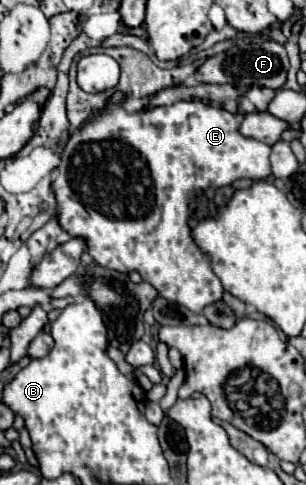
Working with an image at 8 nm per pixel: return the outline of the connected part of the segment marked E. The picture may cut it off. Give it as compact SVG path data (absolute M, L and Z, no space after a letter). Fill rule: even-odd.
M118 93L114 95L114 101L110 103L110 109L106 109L106 113L98 113L98 117L94 117L94 121L90 121L90 125L78 129L78 133L72 133L70 139L64 145L62 151L62 161L56 169L52 187L56 191L56 199L58 199L58 209L60 209L60 225L62 229L66 229L72 237L86 237L88 241L88 253L92 255L92 259L108 269L120 271L120 273L130 273L130 271L138 271L142 275L144 281L148 281L150 285L154 285L158 289L158 295L178 303L194 313L202 313L204 307L212 305L214 301L220 301L224 295L224 287L220 283L220 279L212 273L210 269L210 259L194 245L192 235L190 235L190 227L188 227L188 217L190 217L189 204L195 195L200 194L208 187L224 187L234 183L236 179L266 179L270 175L270 145L256 141L256 139L246 139L238 133L238 125L242 123L244 115L240 113L228 113L224 109L214 109L212 105L206 105L202 101L178 101L174 105L168 107L154 107L148 111L136 111L136 113L126 113L122 109L122 97L118 97Z

